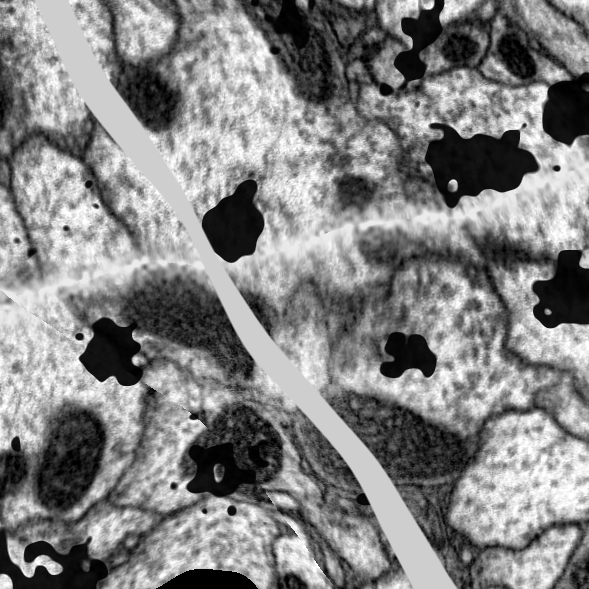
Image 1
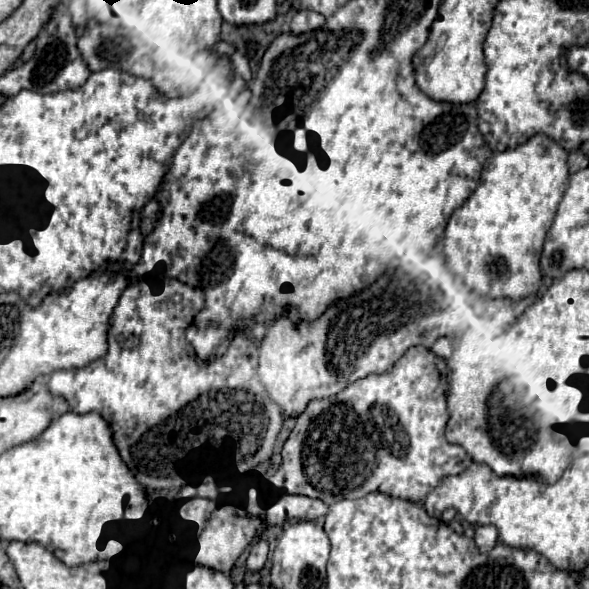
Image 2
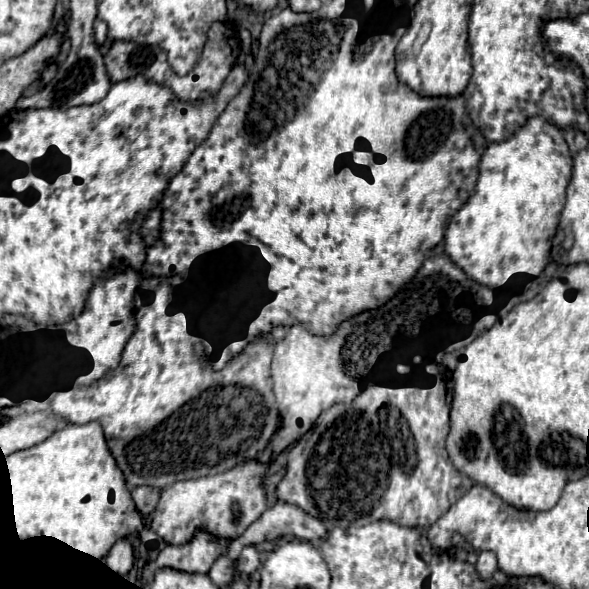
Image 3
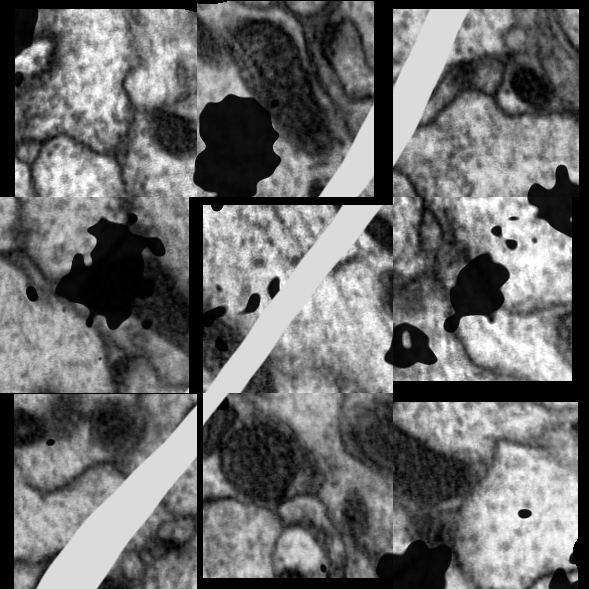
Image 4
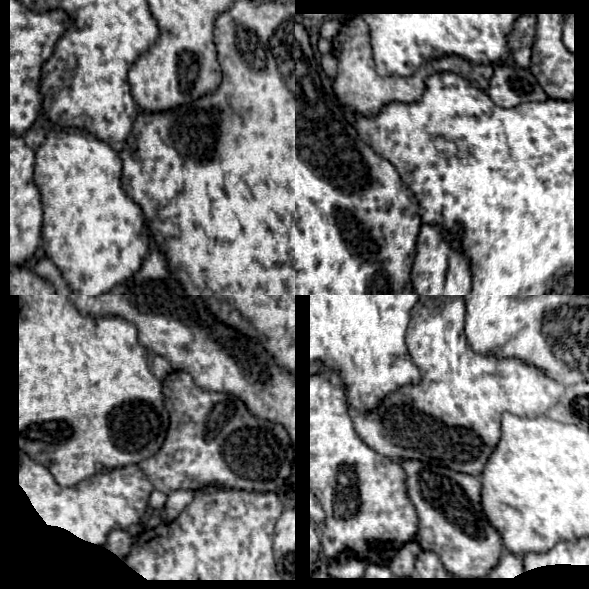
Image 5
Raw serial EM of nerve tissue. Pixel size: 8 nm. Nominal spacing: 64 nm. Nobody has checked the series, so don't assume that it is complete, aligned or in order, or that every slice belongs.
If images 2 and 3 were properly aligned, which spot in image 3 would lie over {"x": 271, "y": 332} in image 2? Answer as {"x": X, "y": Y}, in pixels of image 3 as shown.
{"x": 287, "y": 327}

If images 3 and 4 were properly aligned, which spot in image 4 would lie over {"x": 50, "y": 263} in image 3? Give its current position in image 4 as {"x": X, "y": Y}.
{"x": 524, "y": 256}

